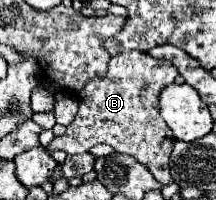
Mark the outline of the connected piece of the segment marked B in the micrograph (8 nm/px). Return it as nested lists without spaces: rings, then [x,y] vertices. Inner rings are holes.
[[[126,50],[112,56],[106,78],[86,84],[86,88],[80,92],[80,110],[74,122],[66,128],[66,134],[54,138],[46,150],[50,154],[56,150],[64,150],[66,154],[82,154],[96,144],[110,144],[116,152],[132,156],[144,164],[162,184],[170,184],[172,176],[168,162],[174,136],[158,114],[158,92],[162,86],[172,84],[176,74],[178,70],[174,64],[154,60],[146,52]]]

